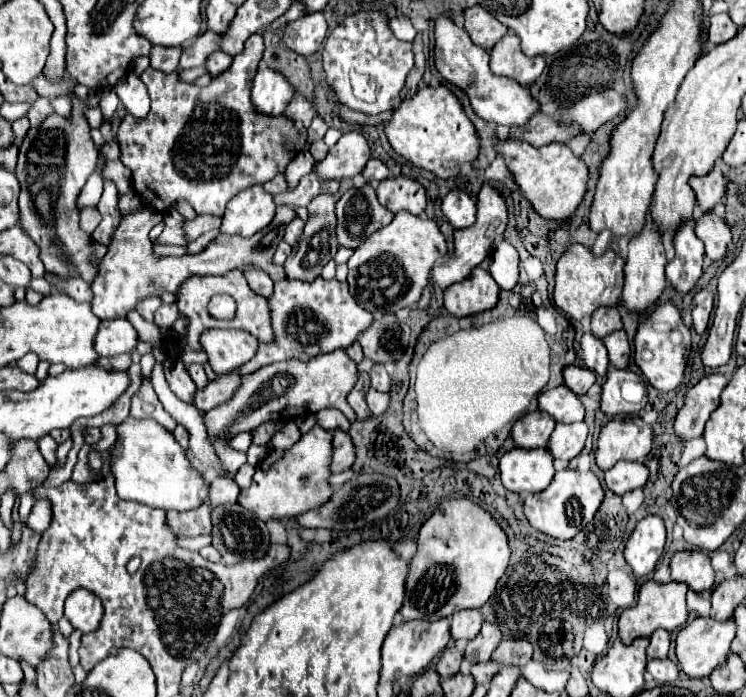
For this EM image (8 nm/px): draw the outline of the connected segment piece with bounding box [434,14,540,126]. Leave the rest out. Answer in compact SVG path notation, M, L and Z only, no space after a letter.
M442 14L436 18L434 26L434 66L438 74L448 82L458 86L470 100L472 110L486 122L496 122L502 126L524 126L532 114L540 110L538 102L530 96L530 92L518 82L494 76L488 66L488 52L476 46L464 28L458 28L450 16Z

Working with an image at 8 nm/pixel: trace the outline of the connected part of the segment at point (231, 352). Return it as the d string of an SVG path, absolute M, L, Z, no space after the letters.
M206 330L202 348L216 374L226 374L248 362L258 348L258 340L244 330Z

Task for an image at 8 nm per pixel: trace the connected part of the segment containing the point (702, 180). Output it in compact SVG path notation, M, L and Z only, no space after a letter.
M714 164L714 170L710 170L710 174L690 178L690 188L696 194L696 202L700 210L702 212L712 210L724 198L726 192L726 180L720 166Z

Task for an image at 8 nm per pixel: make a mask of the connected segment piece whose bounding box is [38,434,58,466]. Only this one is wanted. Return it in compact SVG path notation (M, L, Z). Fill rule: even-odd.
M46 434L46 438L42 442L38 442L38 446L40 446L40 452L46 458L46 462L50 466L54 466L56 464L56 448L58 448L58 444L52 440L52 436Z

